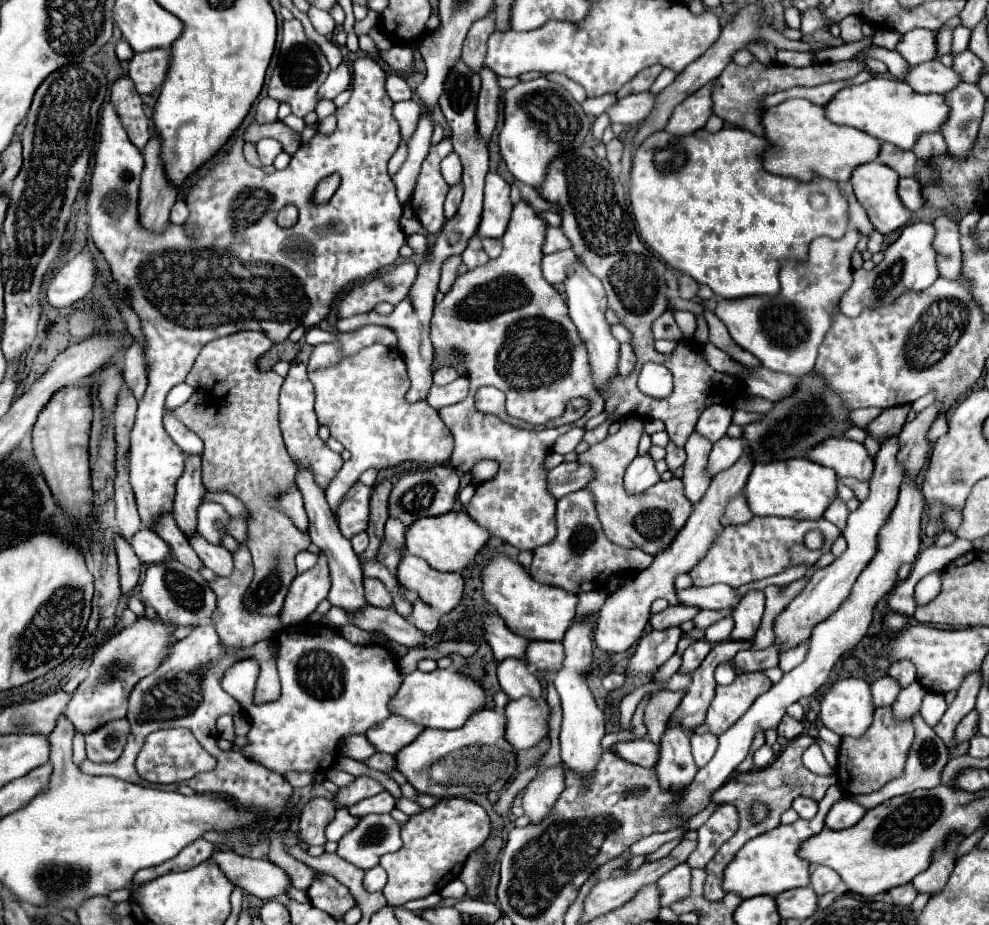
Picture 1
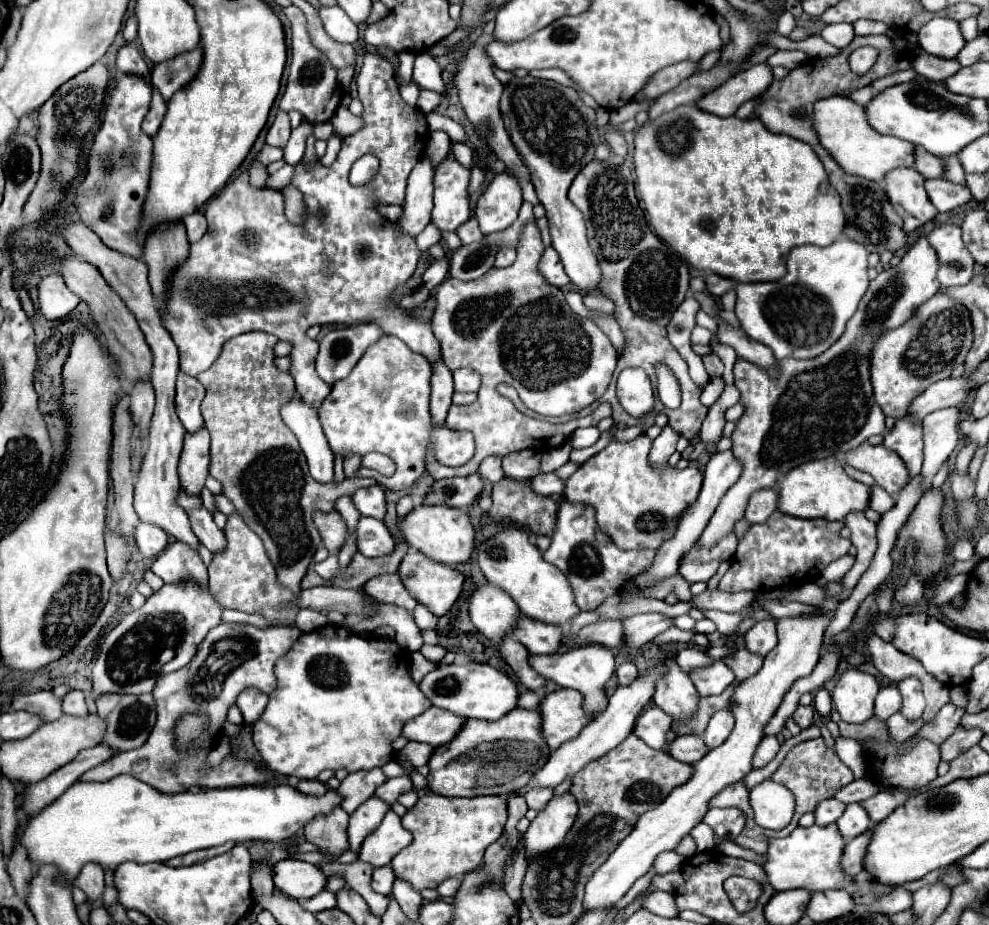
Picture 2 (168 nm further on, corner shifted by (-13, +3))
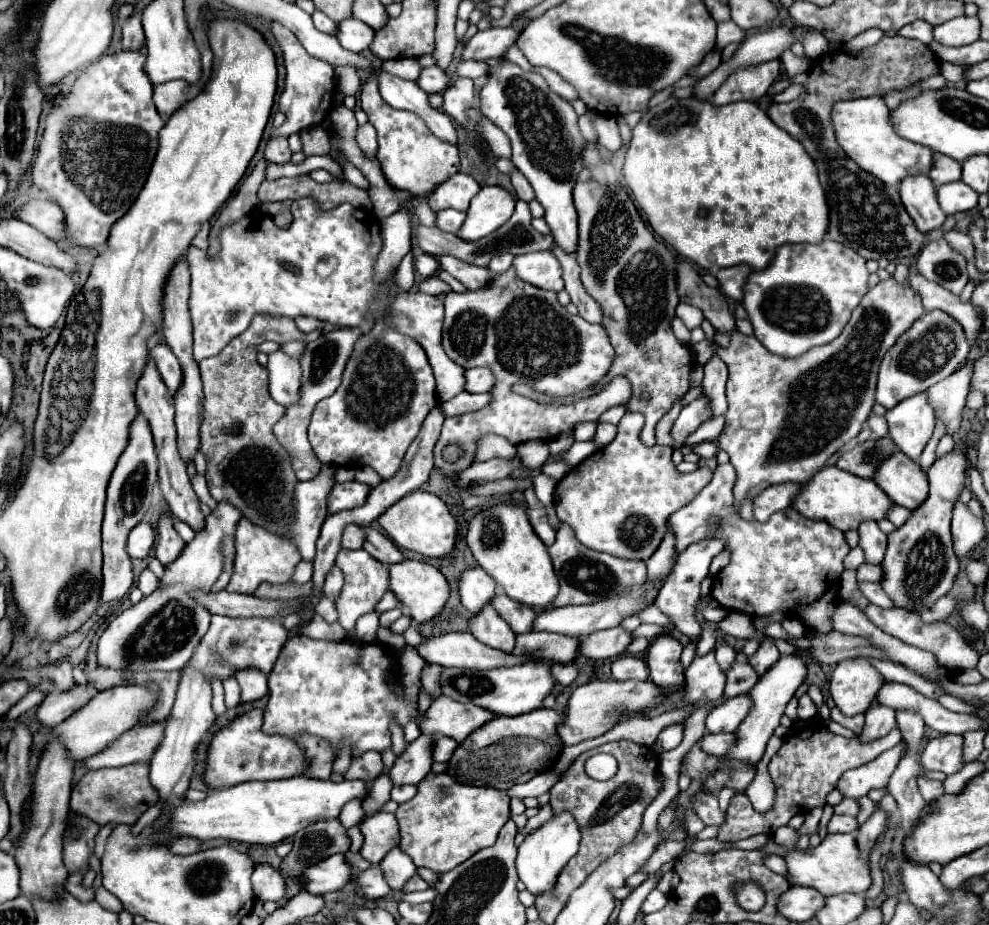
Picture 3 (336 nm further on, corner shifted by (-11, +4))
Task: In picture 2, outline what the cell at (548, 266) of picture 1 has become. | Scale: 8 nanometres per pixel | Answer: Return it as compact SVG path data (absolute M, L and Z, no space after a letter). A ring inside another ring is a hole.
M546 248L546 250L544 250L538 268L540 268L540 272L544 274L544 278L546 278L550 284L558 286L558 288L564 288L564 286L570 282L568 274L564 272L562 260L560 260L560 256L558 256L558 252L556 252L554 248Z

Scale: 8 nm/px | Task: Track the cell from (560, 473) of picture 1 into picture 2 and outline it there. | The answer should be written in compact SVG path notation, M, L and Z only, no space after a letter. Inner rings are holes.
M554 472L550 474L538 474L534 480L532 480L532 488L538 492L538 494L544 494L544 496L552 496L552 494L564 494L566 492L566 480L558 478Z

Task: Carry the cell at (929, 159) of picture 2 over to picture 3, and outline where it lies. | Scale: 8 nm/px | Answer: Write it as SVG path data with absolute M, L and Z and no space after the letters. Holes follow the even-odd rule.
M934 153L934 165L928 175L936 185L944 185L948 181L960 181L962 165L958 161L954 161L952 157L946 157L942 153Z

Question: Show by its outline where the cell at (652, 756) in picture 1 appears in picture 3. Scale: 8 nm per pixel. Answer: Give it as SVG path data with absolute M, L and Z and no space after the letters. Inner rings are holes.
M716 733L716 735L706 735L700 741L702 749L710 755L726 755L732 745L736 745L736 733Z

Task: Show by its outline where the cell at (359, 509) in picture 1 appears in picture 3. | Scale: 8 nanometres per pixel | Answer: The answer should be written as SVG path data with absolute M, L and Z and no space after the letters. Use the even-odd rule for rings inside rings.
M358 481L334 485L330 489L330 495L328 495L328 513L332 515L332 513L342 511L342 509L358 507L366 501L368 493L370 493L370 487L364 483L358 483Z

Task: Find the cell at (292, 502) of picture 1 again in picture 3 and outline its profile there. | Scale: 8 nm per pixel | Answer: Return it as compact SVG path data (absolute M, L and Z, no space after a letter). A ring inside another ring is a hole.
M348 525L348 527L344 529L342 547L344 547L344 549L362 549L362 543L364 543L364 531L362 531L362 527Z

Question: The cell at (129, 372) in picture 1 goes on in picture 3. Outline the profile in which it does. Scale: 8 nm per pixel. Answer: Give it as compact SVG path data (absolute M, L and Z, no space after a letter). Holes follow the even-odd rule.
M138 415L130 427L130 441L126 451L122 453L110 485L108 485L108 499L106 499L106 513L102 523L102 553L104 553L104 567L102 567L102 589L100 589L100 605L110 601L122 599L130 585L132 585L132 563L126 553L126 537L134 525L138 525L148 513L152 505L154 487L158 483L158 459L154 451L152 433L148 429L146 417Z

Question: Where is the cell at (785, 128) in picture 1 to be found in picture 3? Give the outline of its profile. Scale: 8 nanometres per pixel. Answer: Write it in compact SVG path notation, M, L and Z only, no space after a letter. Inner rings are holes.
M880 95L854 101L838 101L832 109L832 123L838 143L842 145L846 155L856 161L864 171L872 173L888 185L898 185L904 177L910 175L926 175L932 169L934 151L898 137L890 121L890 109L888 105L884 105L884 99Z

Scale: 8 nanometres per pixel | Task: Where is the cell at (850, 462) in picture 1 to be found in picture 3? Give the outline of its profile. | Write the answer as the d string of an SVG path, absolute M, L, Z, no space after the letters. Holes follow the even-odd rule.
M894 453L888 457L878 467L874 481L896 505L902 505L910 511L918 509L920 503L924 503L928 497L926 471L922 471L922 467L904 453Z

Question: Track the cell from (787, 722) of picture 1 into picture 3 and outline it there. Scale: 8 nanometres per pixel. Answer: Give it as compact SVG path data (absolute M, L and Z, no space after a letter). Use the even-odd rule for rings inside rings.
M804 693L800 699L798 699L798 719L802 719L802 721L806 721L806 719L812 719L814 715L816 715L816 705L812 703L812 699L810 699L810 695L808 693Z

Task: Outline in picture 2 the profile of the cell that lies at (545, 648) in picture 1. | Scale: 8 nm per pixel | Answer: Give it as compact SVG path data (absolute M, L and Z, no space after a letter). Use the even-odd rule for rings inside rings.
M522 616L522 620L518 622L518 630L514 632L514 638L522 642L530 654L552 654L562 644L562 628L534 622Z

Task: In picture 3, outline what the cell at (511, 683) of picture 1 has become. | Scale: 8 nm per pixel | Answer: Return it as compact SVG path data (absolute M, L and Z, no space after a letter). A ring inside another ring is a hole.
M484 605L484 609L480 609L480 613L476 613L476 617L470 617L470 633L486 643L492 649L500 649L504 653L512 653L514 649L514 639L516 633L510 629L510 625L498 617L496 609L492 609L492 605Z

